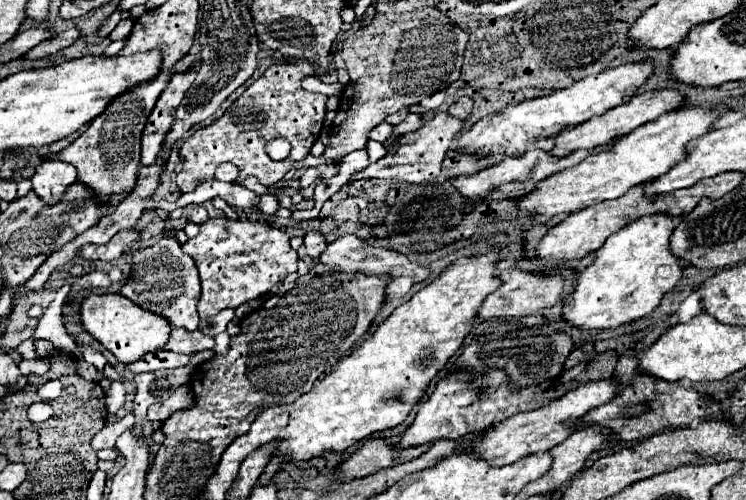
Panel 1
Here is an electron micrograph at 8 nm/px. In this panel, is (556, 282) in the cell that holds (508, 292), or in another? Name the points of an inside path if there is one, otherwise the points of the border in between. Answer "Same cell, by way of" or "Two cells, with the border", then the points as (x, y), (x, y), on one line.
Same cell, by way of (509, 294)

